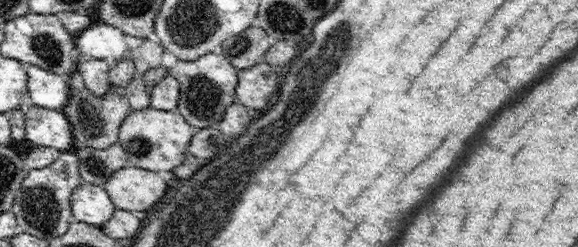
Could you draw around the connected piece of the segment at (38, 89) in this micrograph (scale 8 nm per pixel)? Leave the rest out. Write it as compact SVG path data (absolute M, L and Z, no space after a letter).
M36 65L27 66L26 70L28 97L33 103L46 109L64 111L71 93L68 78Z

